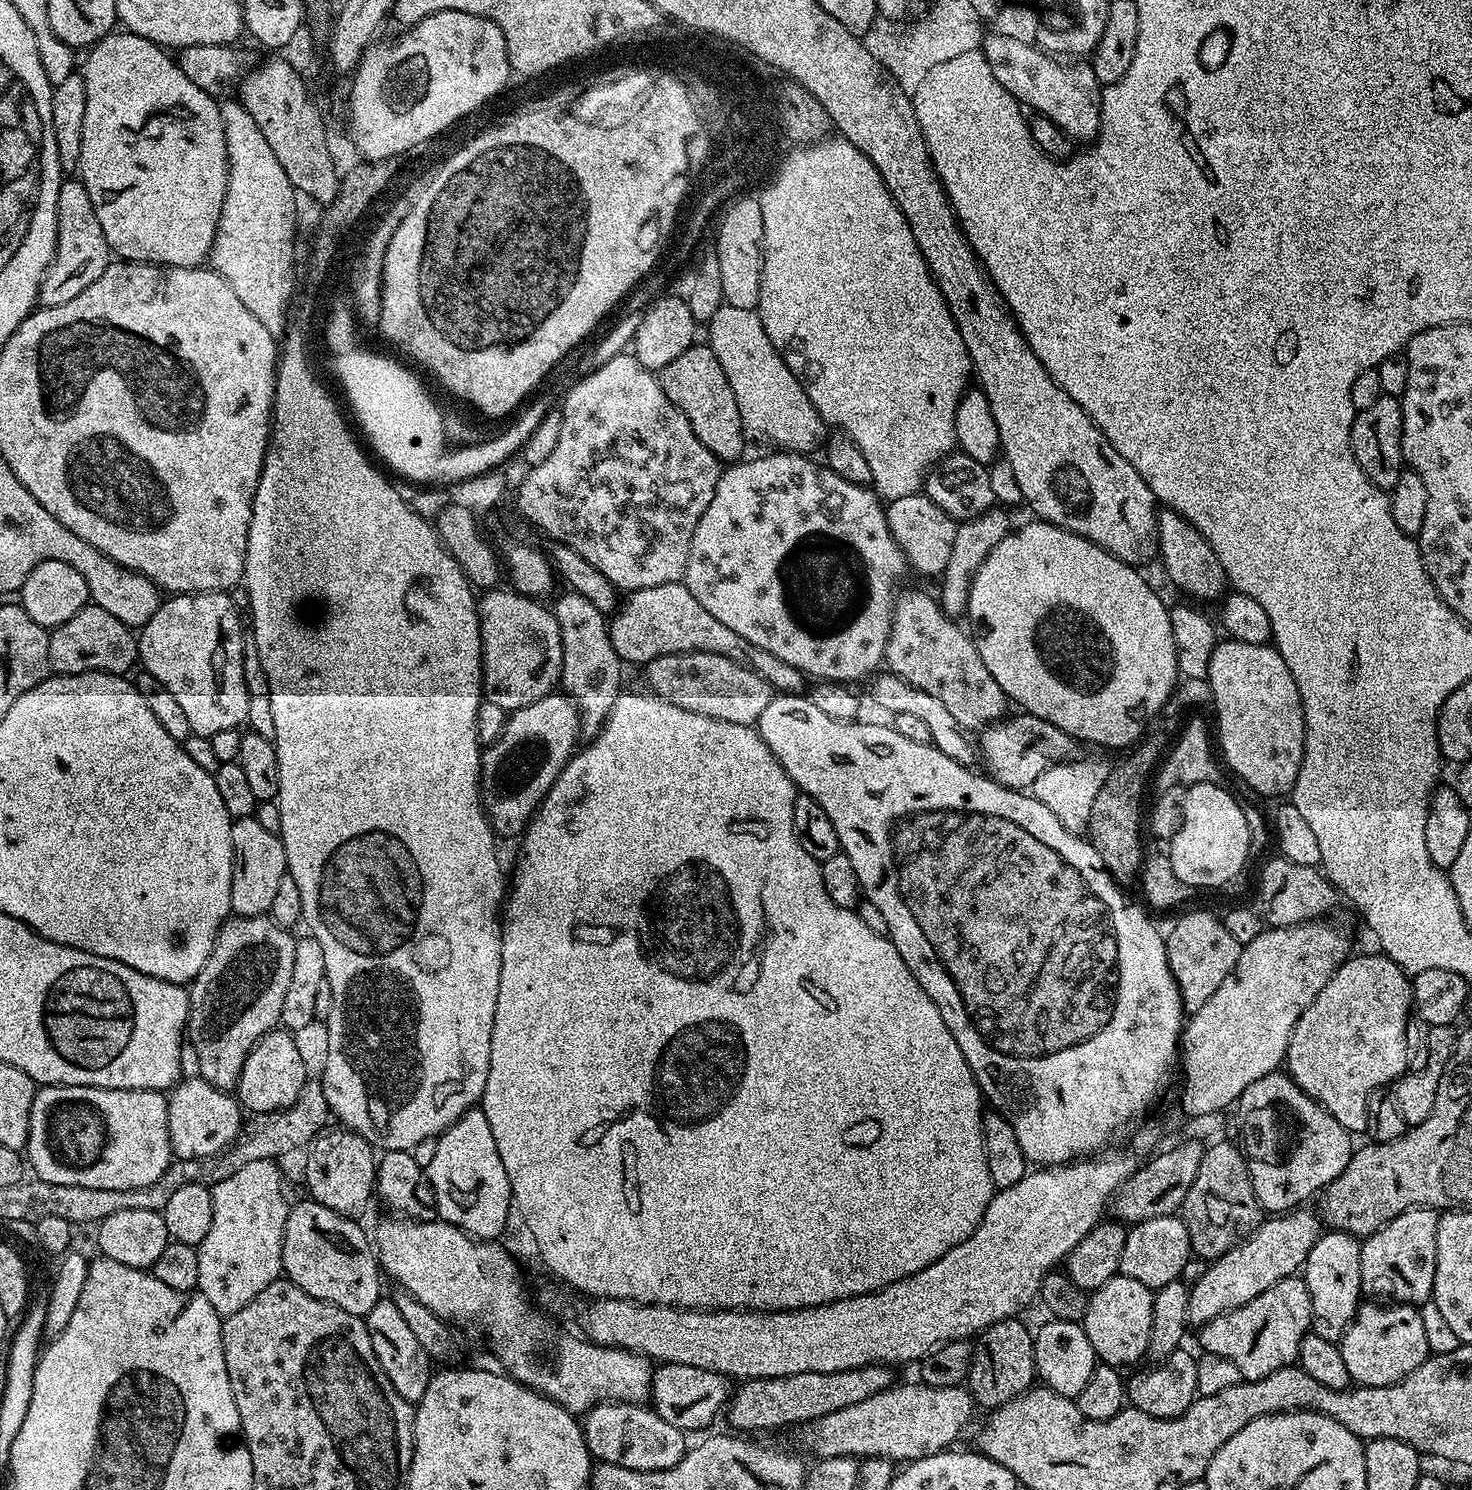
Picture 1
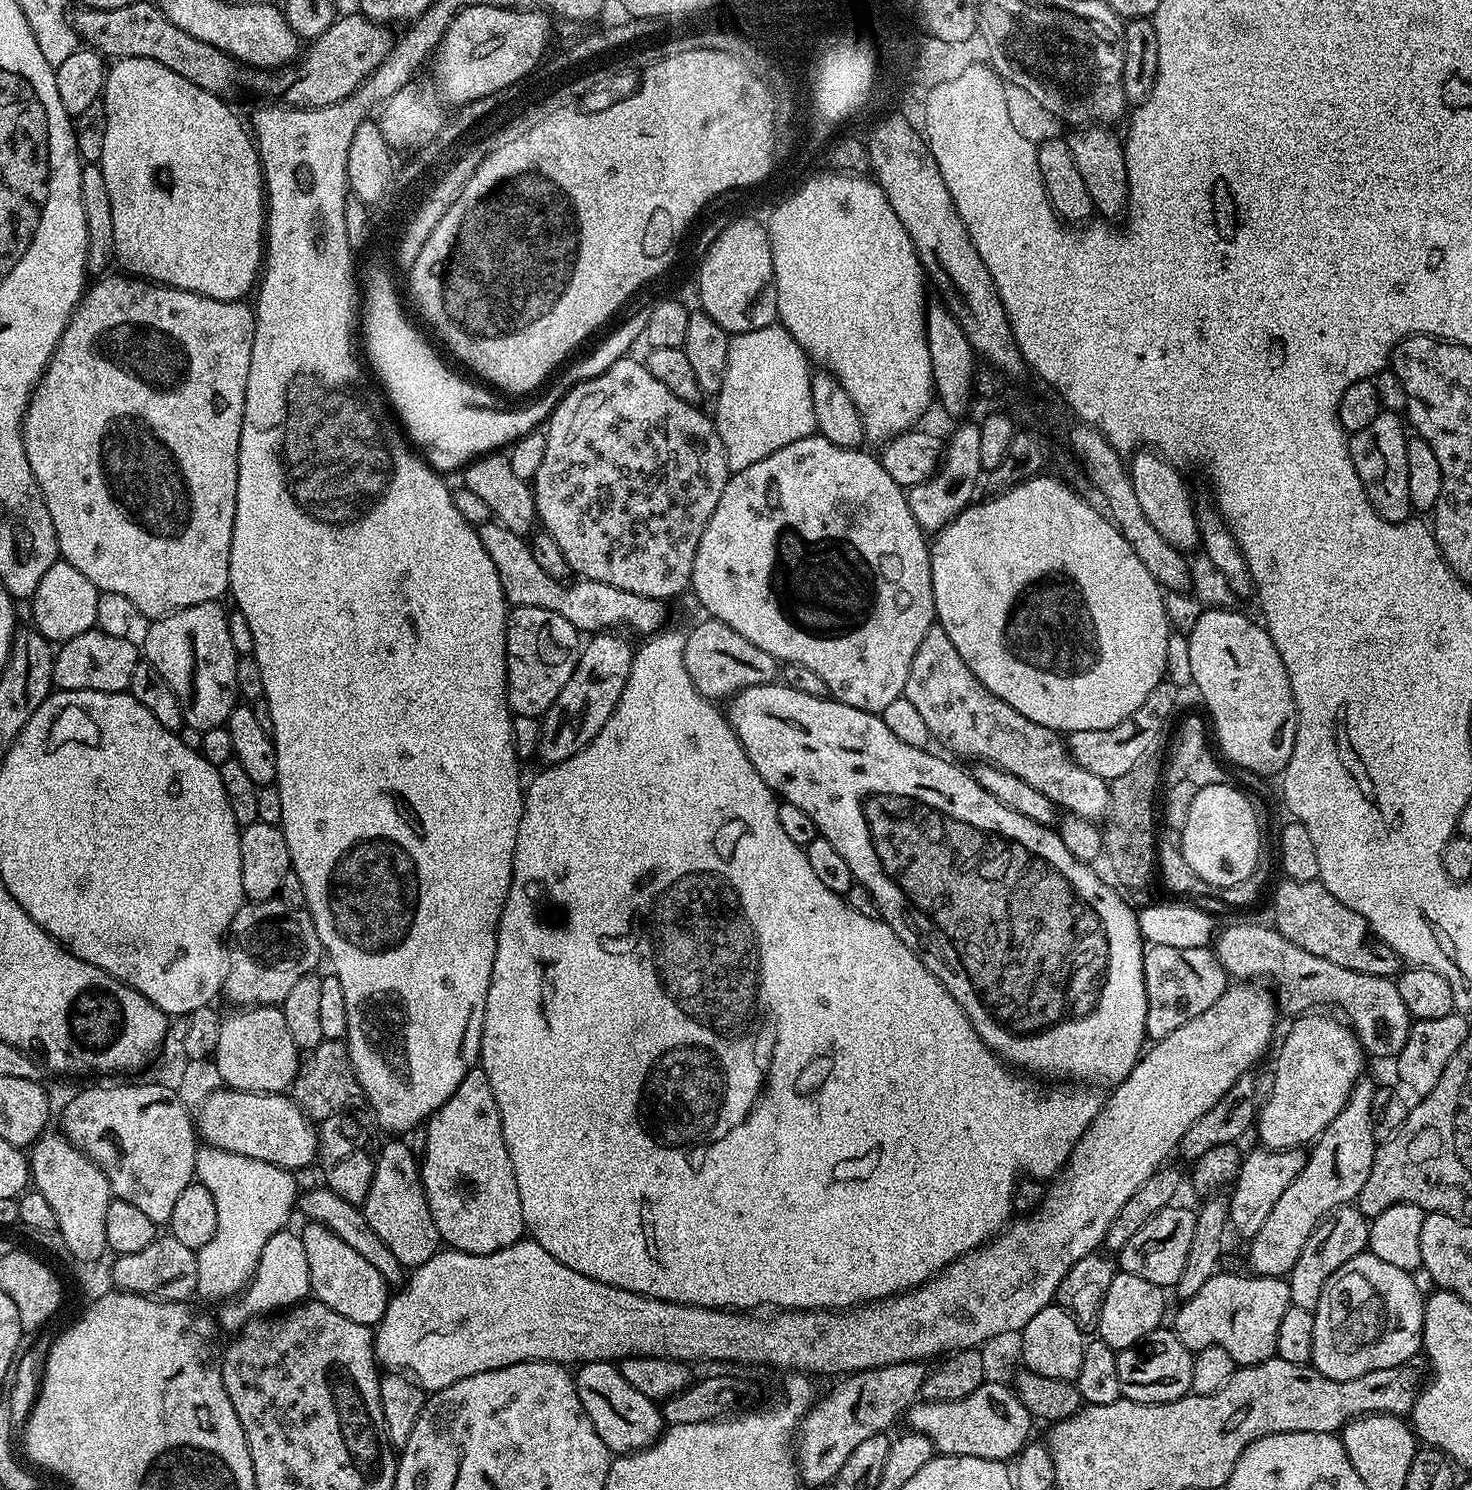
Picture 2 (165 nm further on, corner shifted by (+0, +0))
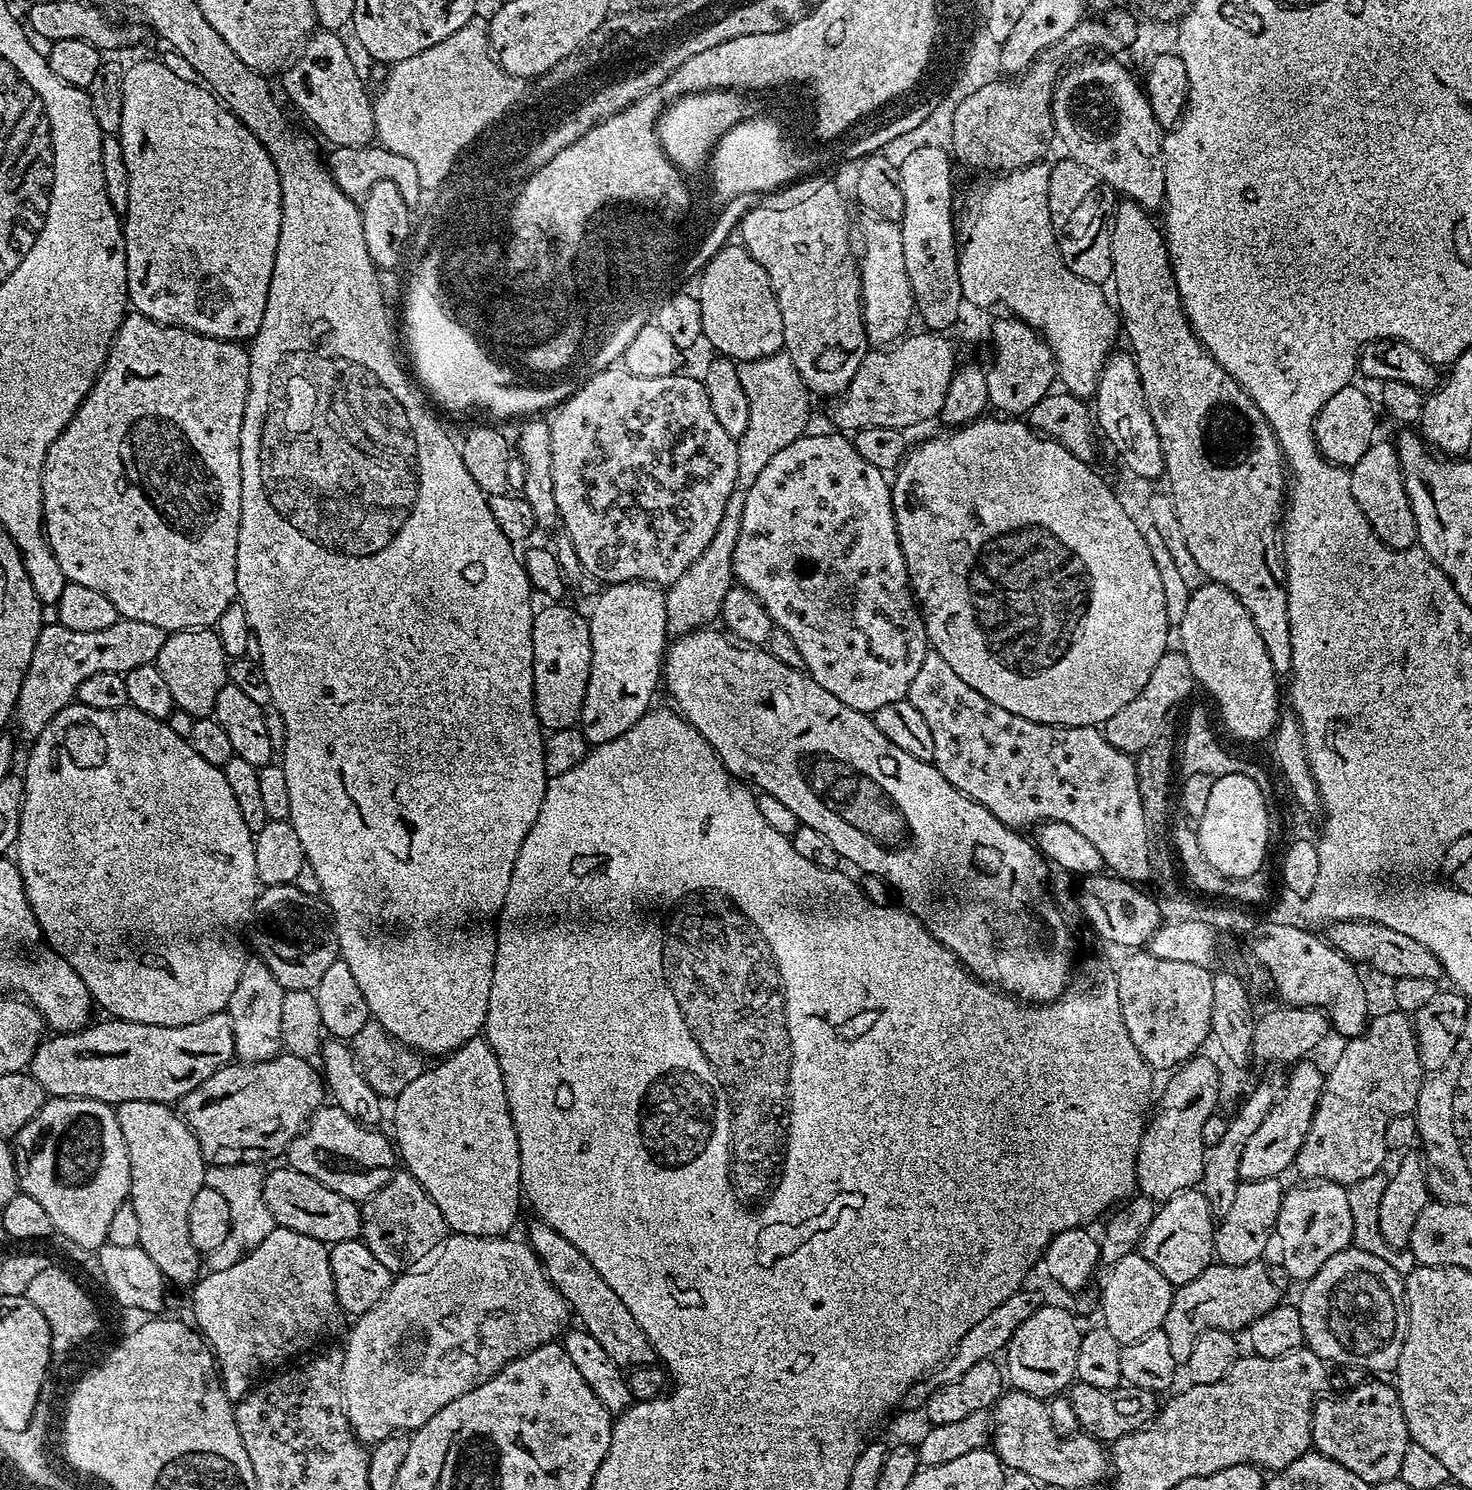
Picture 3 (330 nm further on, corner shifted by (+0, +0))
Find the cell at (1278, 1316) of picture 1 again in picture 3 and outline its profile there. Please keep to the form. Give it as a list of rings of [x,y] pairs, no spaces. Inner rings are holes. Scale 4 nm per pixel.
[[[1213,1262],[1208,1265],[1194,1282],[1179,1285],[1173,1291],[1170,1308],[1166,1310],[1163,1332],[1174,1354],[1177,1365],[1183,1366],[1194,1348],[1198,1334],[1206,1330],[1226,1330],[1233,1334],[1247,1329],[1262,1314],[1281,1303],[1282,1292],[1275,1288],[1267,1277],[1265,1265],[1260,1262],[1251,1264],[1221,1264]]]

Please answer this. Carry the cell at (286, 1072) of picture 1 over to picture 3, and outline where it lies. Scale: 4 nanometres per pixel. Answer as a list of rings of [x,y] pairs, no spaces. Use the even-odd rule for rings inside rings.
[[[258,958],[245,963],[242,978],[238,978],[238,986],[234,986],[234,994],[230,994],[227,1014],[232,1020],[235,1055],[241,1061],[253,1064],[259,1060],[272,1060],[282,1052],[282,998],[285,989],[270,974],[270,970]]]

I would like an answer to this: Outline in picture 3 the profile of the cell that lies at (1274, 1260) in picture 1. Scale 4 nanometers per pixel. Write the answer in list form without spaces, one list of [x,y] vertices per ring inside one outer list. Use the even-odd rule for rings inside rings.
[[[1391,1010],[1392,1012],[1384,1012],[1381,1016],[1373,1015],[1367,1022],[1367,1027],[1360,1036],[1349,1039],[1341,1050],[1340,1057],[1332,1064],[1332,1069],[1327,1069],[1324,1078],[1324,1093],[1320,1096],[1320,1101],[1316,1107],[1314,1118],[1310,1122],[1310,1130],[1306,1134],[1306,1138],[1302,1142],[1302,1146],[1296,1155],[1295,1171],[1300,1171],[1305,1181],[1308,1182],[1327,1182],[1330,1184],[1343,1184],[1351,1186],[1362,1182],[1362,1178],[1370,1178],[1370,1174],[1381,1171],[1385,1166],[1384,1159],[1390,1156],[1388,1147],[1386,1146],[1386,1122],[1390,1122],[1392,1116],[1407,1116],[1415,1109],[1418,1102],[1418,1094],[1420,1086],[1426,1079],[1426,1073],[1418,1058],[1418,1046],[1416,1045],[1416,1029],[1413,1021],[1409,1019],[1405,1013],[1399,1010]]]

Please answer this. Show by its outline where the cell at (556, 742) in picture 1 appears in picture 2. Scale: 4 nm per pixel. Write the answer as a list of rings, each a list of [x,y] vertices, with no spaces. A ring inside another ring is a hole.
[[[605,630],[593,635],[592,640],[583,645],[580,661],[576,663],[574,674],[570,674],[570,682],[562,686],[562,694],[552,704],[549,712],[542,717],[542,727],[540,729],[540,750],[539,759],[544,759],[545,765],[557,764],[582,750],[606,726],[610,714],[614,714],[614,706],[618,706],[618,698],[622,698],[622,690],[626,686],[626,678],[630,678],[630,668],[634,655],[633,645],[628,645],[626,641],[612,630]]]

